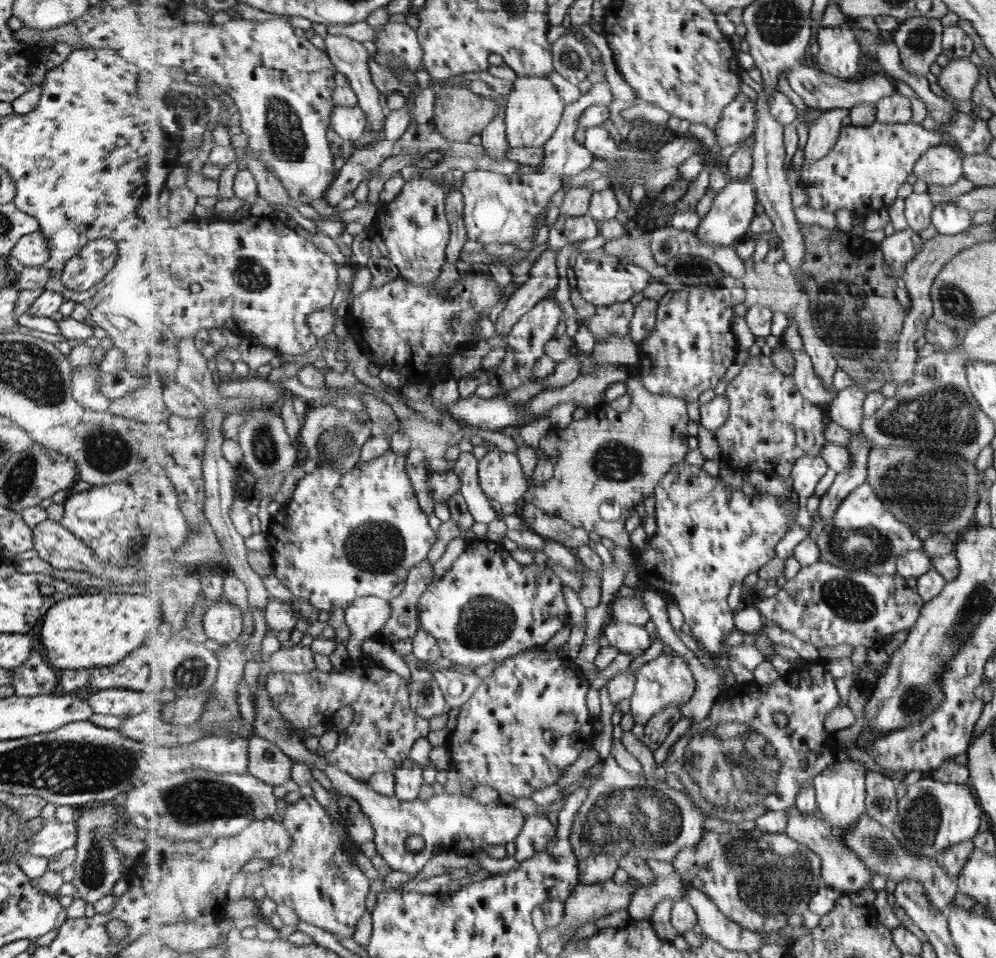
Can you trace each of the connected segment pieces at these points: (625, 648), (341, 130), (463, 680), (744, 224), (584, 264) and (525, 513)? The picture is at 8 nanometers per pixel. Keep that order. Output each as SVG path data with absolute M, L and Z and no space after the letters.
M611 621L605 625L603 634L611 646L633 657L645 654L645 650L651 648L651 642L655 638L645 630L645 625L619 621Z
M337 106L332 110L332 128L343 139L360 143L366 114L357 106Z
M451 669L434 670L430 673L445 696L445 702L451 708L462 707L471 695L479 688L482 678L473 674L467 675Z
M748 178L728 181L721 189L712 203L710 211L702 218L697 227L696 235L699 240L719 246L731 246L737 243L749 232L755 214L755 204L758 202L756 186Z
M603 249L577 253L573 257L573 265L577 281L575 288L587 303L591 303L595 307L609 306L617 302L629 302L635 294L645 290L649 286L649 282L654 281L645 268L635 266L627 258L609 255Z
M525 501L523 508L517 509L518 516L526 526L542 538L560 542L571 550L591 544L589 533L585 529L573 526L560 516L549 514L536 504Z

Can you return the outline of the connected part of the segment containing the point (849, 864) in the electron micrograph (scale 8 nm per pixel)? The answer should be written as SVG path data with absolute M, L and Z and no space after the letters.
M796 805L791 806L787 812L789 812L789 822L787 822L786 833L796 841L806 844L822 858L822 878L825 880L826 887L847 893L859 892L870 887L873 874L869 867L854 850L842 842L841 835L837 835L829 828L824 818L819 814L813 816L801 814Z

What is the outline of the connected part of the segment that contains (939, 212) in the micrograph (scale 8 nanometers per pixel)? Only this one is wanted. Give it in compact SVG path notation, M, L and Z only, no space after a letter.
M937 203L932 212L932 224L939 234L961 234L974 225L972 215L972 211L953 203Z

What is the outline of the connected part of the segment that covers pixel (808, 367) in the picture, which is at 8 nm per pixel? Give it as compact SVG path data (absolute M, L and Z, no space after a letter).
M805 350L795 351L796 367L793 378L799 392L803 394L805 400L813 402L815 405L828 407L833 404L836 390L828 390L824 387L824 382L816 373L814 362Z

